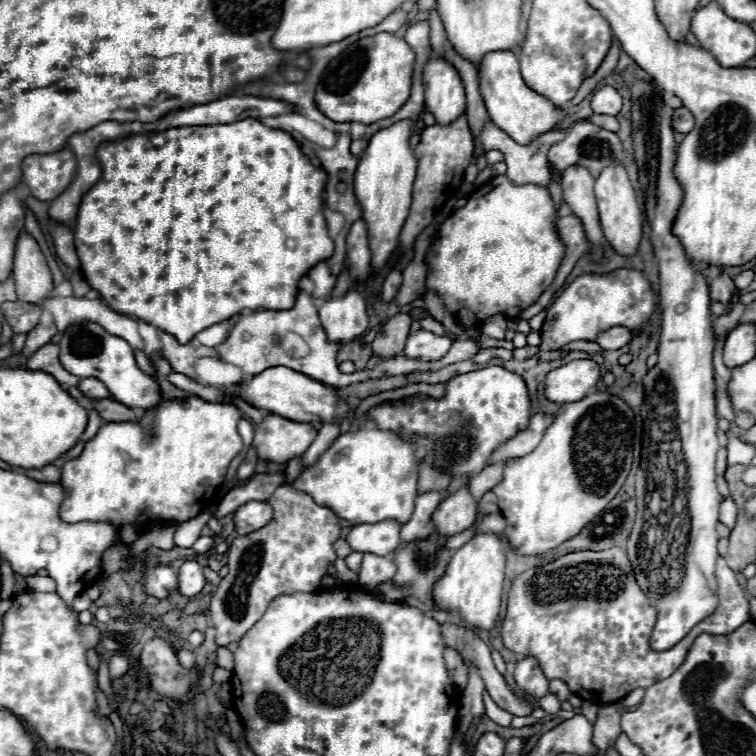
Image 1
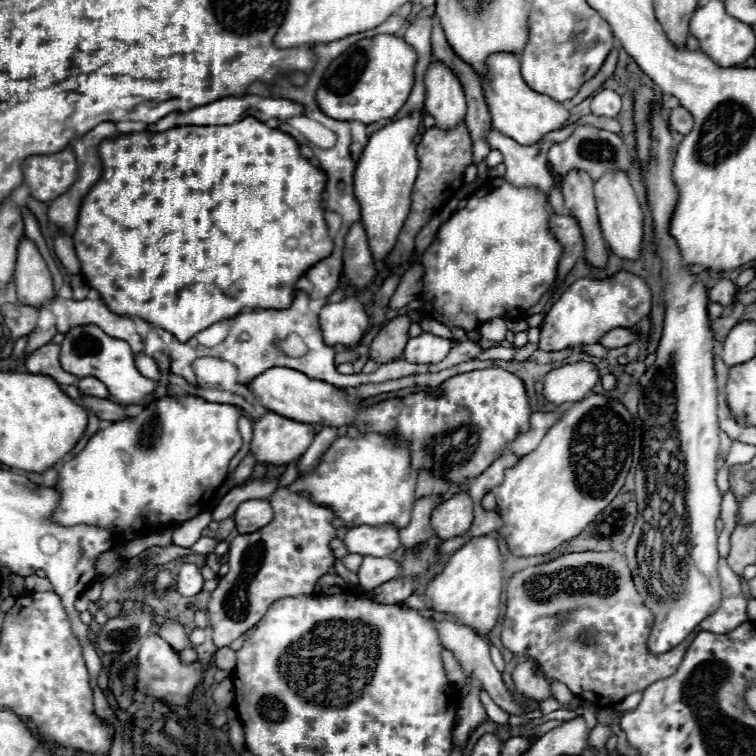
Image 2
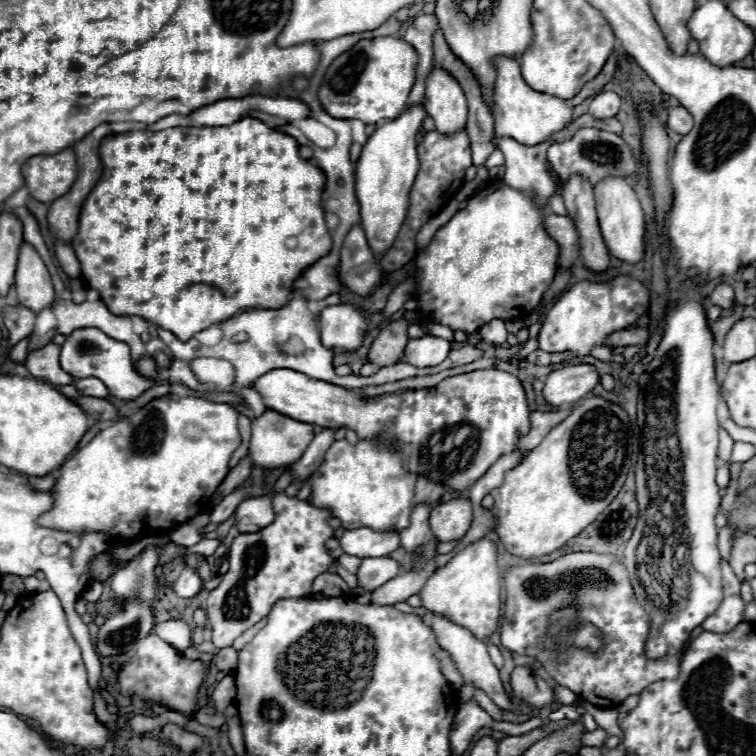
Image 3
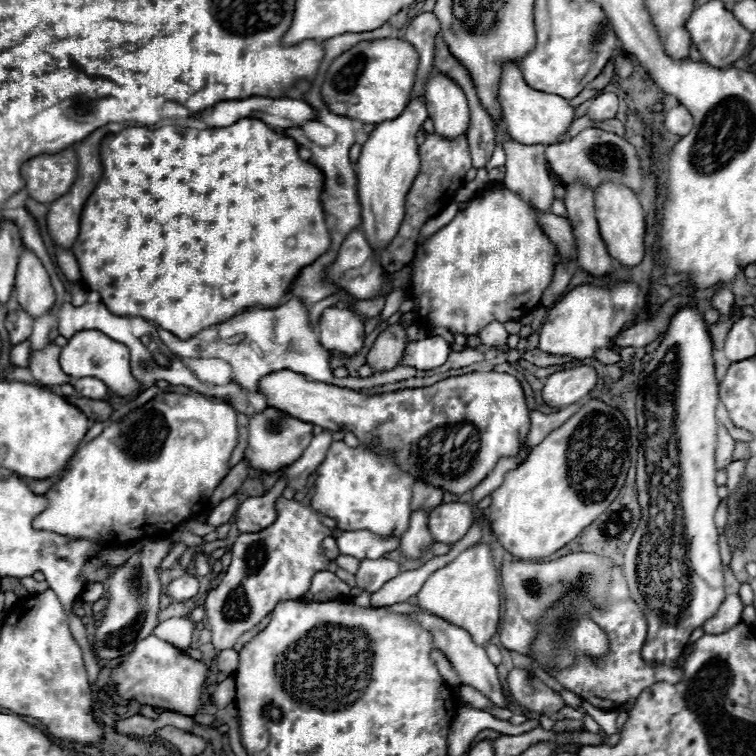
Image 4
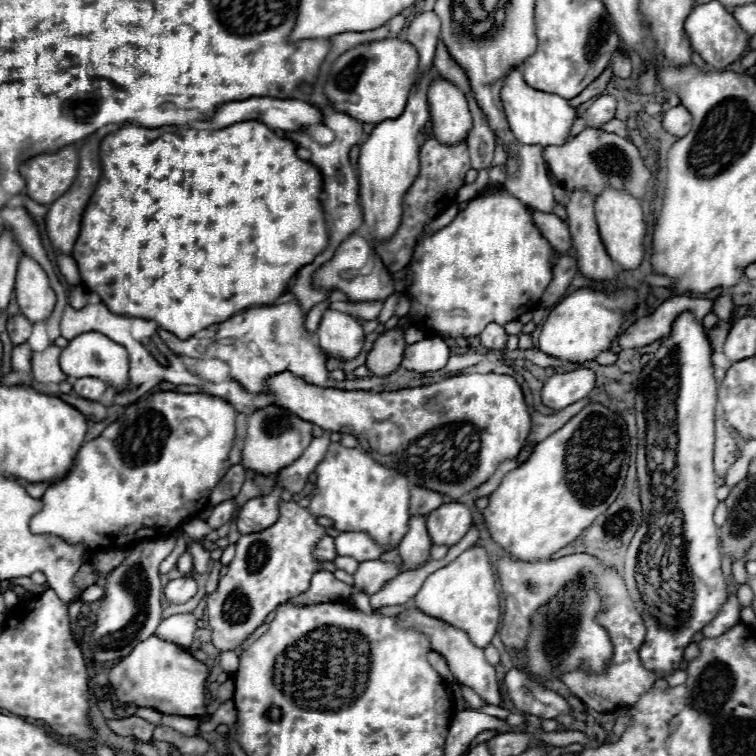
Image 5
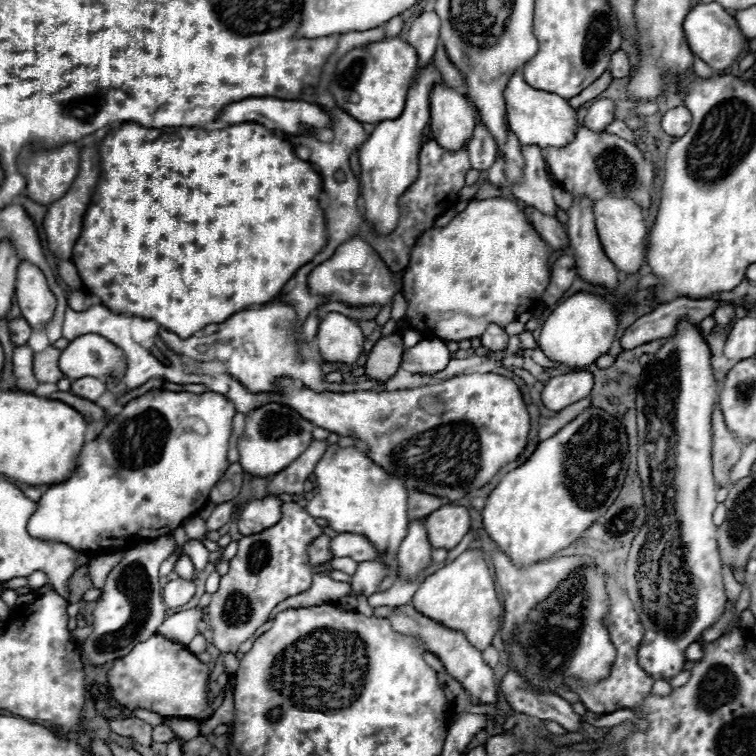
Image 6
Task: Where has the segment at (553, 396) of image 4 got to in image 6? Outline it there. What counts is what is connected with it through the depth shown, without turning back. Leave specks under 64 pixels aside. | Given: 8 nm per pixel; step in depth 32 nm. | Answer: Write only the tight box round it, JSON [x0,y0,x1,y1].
[542,370,594,412]

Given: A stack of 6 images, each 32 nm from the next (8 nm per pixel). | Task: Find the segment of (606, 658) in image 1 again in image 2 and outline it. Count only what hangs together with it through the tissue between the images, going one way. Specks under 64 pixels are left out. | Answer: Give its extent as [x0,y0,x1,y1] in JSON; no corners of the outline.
[502,550,748,706]

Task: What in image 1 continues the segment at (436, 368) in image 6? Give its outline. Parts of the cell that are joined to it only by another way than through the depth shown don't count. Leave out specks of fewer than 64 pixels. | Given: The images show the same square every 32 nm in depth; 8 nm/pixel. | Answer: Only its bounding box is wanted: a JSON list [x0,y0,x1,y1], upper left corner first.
[404,330,452,362]

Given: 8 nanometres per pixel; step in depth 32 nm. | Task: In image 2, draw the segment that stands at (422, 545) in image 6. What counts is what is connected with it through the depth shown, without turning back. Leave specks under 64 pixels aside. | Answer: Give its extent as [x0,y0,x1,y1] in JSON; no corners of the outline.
[400,496,442,546]

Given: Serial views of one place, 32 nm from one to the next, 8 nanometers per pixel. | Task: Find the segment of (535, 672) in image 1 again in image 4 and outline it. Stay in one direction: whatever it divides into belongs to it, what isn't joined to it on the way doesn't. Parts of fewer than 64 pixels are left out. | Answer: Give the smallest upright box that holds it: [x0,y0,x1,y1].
[508,668,566,716]

